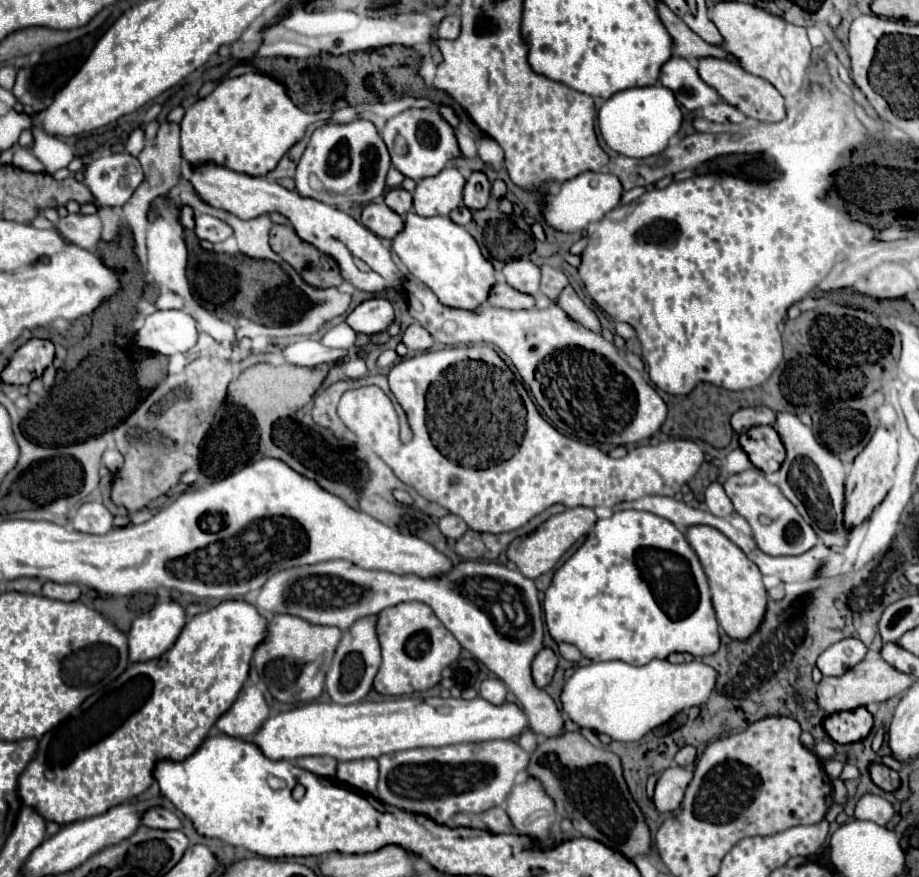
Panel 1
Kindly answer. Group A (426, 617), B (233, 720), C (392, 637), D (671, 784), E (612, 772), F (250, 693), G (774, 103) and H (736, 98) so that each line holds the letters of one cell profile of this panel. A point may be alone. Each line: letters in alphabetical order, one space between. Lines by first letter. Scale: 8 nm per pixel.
A C
B F
D
E
G H

